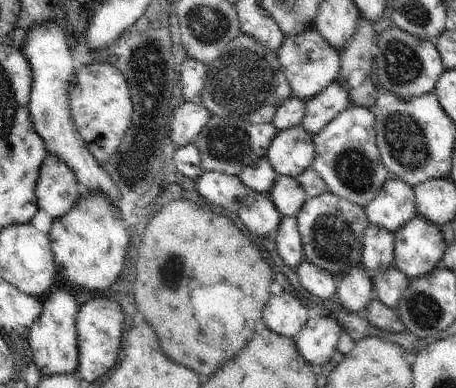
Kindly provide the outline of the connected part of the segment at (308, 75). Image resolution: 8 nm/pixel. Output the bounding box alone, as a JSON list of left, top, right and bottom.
[277,28,341,100]

